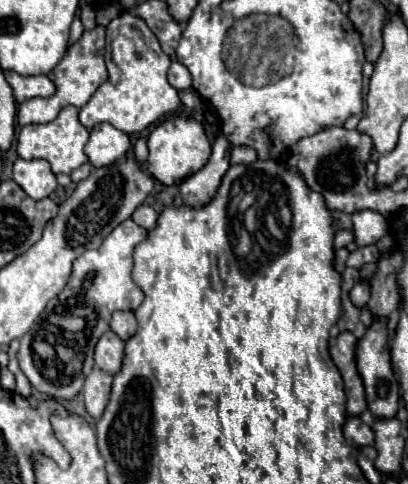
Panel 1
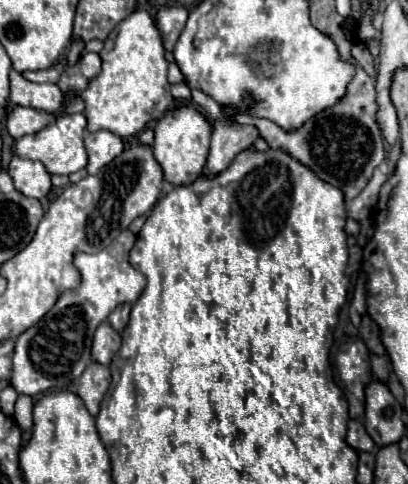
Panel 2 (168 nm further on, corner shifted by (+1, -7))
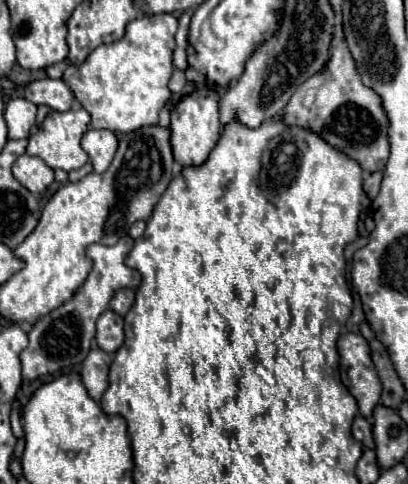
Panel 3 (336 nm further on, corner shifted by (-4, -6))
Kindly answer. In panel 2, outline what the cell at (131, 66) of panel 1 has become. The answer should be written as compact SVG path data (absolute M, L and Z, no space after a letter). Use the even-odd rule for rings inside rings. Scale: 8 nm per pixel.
M134 11L124 21L120 21L110 35L104 41L104 49L100 51L102 57L102 71L96 79L90 81L88 89L82 93L82 99L86 103L84 115L88 119L88 131L112 131L118 137L130 137L146 129L150 121L160 119L168 107L172 105L170 95L170 83L168 83L168 61L164 59L164 47L158 29L154 27L152 17L146 11Z

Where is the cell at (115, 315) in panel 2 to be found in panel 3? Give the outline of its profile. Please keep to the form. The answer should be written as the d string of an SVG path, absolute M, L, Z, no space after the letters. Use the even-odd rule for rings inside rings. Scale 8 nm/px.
M121 288L121 290L117 290L115 296L111 298L109 306L111 306L111 310L115 310L117 314L125 316L127 310L133 306L133 302L135 302L135 290L131 290L131 288Z

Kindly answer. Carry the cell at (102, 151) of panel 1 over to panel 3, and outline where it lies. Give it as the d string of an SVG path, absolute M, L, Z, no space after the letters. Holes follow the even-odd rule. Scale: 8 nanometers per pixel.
M89 128L81 138L81 146L89 156L89 160L93 164L93 170L101 174L103 170L109 168L109 164L111 164L111 160L115 156L117 136L111 130Z

